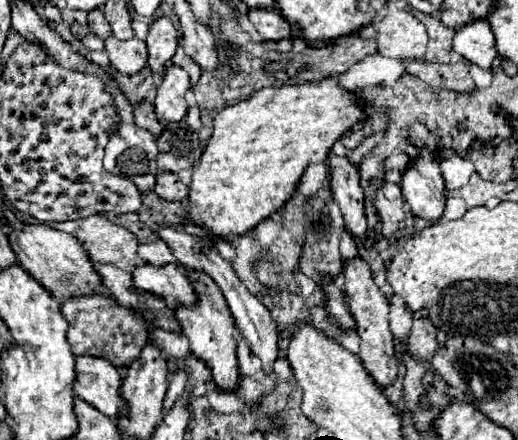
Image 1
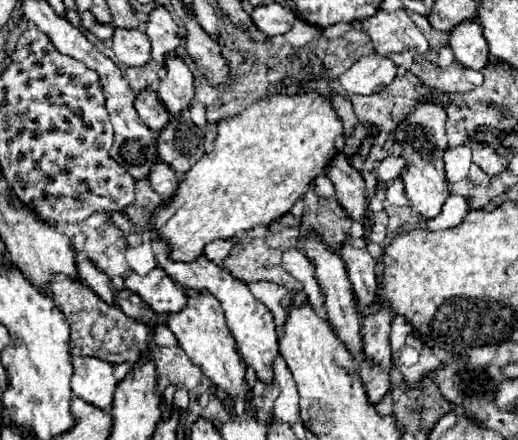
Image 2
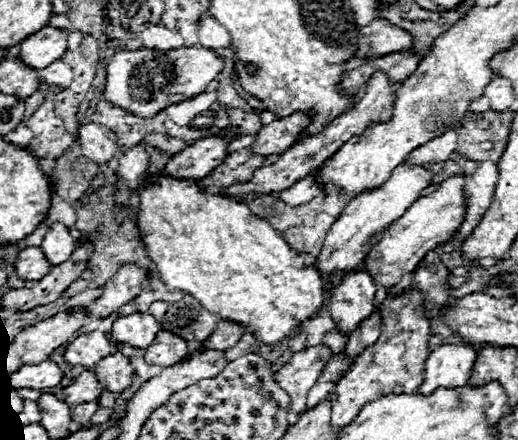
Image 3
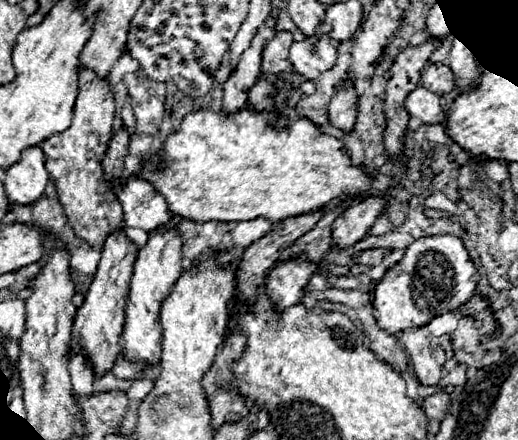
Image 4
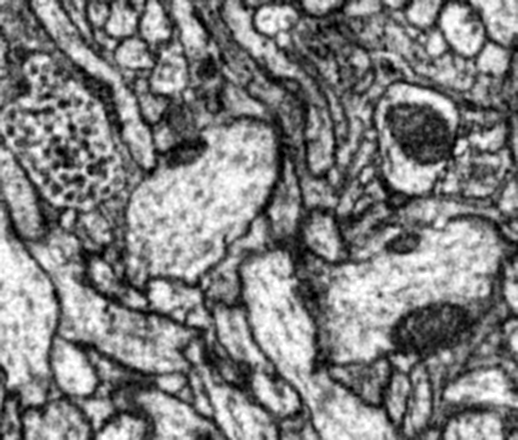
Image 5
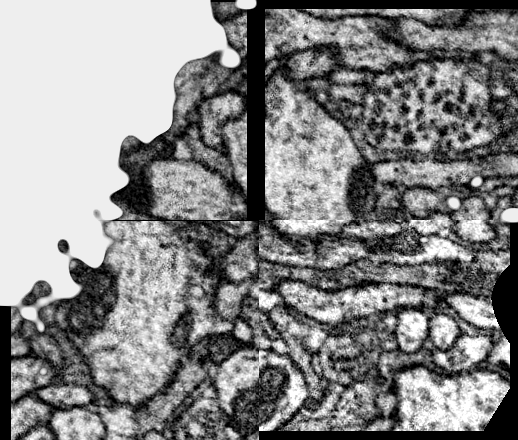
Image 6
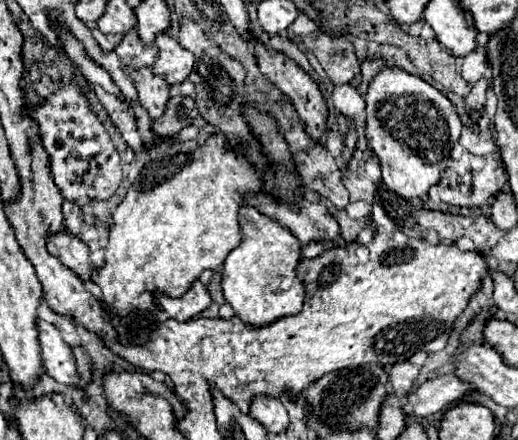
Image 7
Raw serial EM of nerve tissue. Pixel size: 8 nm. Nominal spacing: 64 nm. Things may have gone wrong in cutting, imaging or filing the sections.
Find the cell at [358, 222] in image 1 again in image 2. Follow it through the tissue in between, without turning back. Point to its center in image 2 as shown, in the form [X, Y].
[350, 184]

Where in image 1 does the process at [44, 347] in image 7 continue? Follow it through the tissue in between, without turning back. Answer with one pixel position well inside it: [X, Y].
[97, 383]

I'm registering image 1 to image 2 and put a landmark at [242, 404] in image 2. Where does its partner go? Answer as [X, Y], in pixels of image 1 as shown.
[244, 409]

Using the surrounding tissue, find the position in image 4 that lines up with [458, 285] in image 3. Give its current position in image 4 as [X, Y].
[57, 258]

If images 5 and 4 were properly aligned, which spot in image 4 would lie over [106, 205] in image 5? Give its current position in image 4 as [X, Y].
[173, 90]

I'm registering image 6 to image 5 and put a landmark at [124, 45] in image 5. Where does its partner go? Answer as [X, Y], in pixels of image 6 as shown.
[484, 209]

